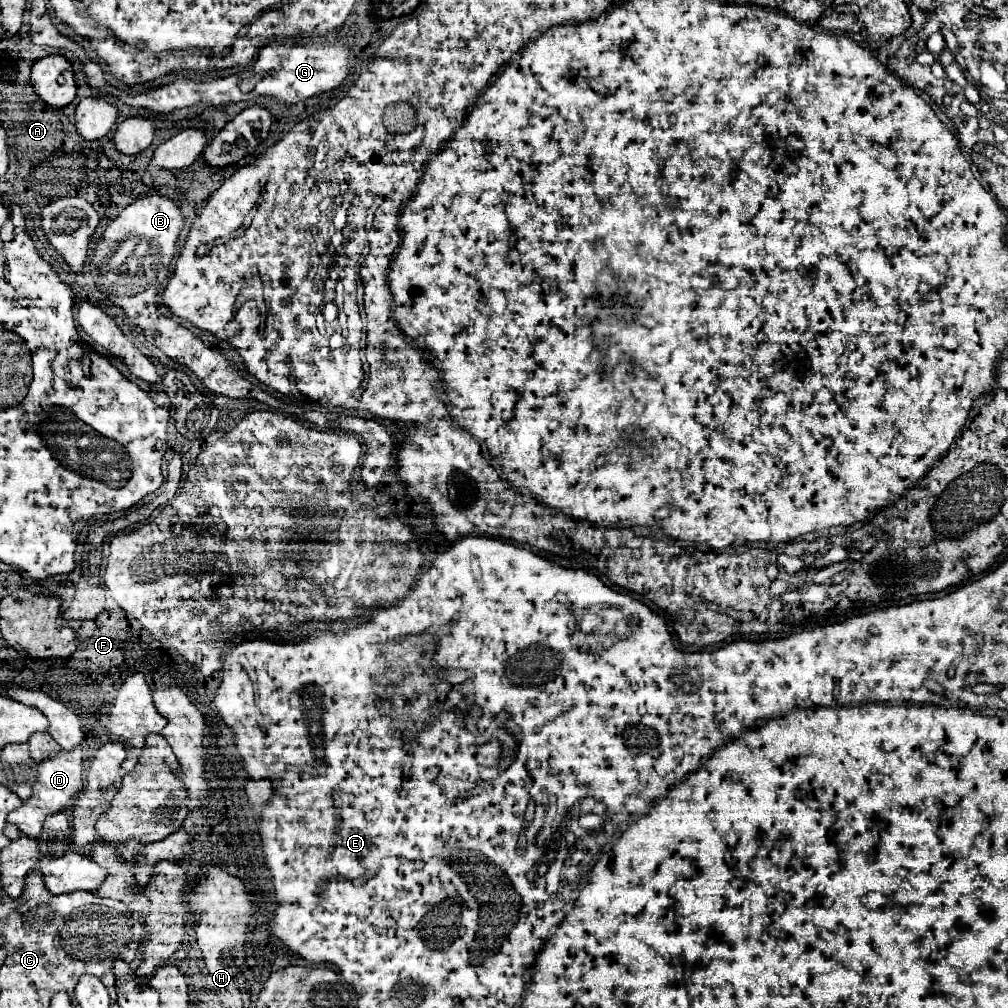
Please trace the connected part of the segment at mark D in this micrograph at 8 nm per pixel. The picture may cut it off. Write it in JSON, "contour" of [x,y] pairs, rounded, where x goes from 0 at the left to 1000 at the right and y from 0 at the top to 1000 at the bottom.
{"contour":[[[75,742],[71,746],[58,746],[56,750],[52,750],[46,756],[38,758],[38,778],[34,782],[34,790],[24,794],[24,798],[8,808],[8,815],[16,817],[26,829],[30,831],[38,831],[38,827],[42,825],[44,813],[52,808],[58,808],[62,804],[65,804],[71,794],[79,788],[79,782],[83,782],[83,774],[81,774],[81,744]]]}

